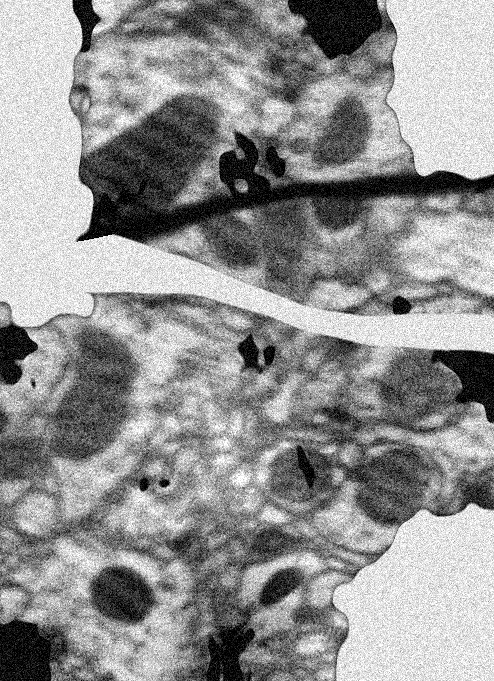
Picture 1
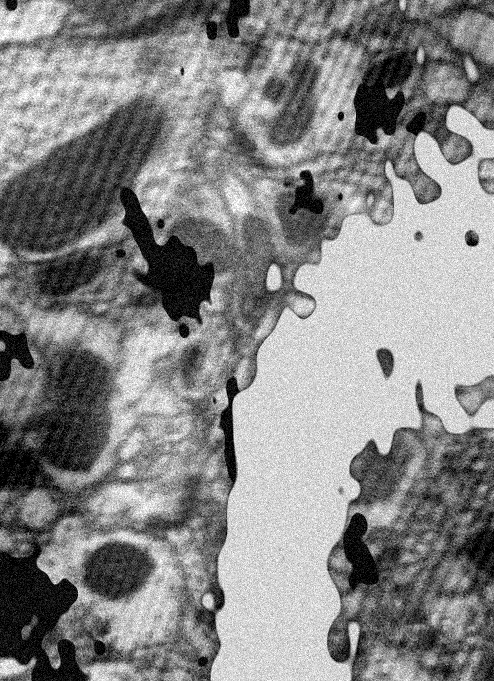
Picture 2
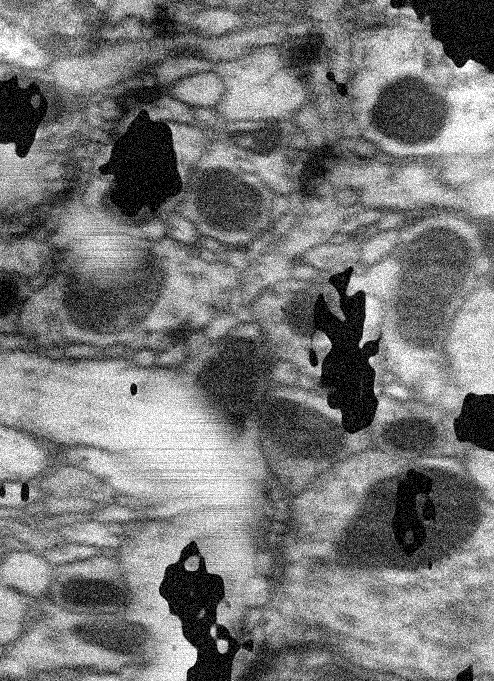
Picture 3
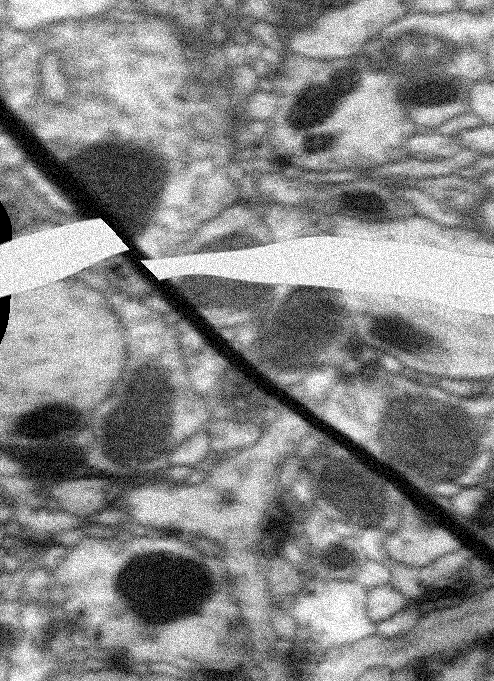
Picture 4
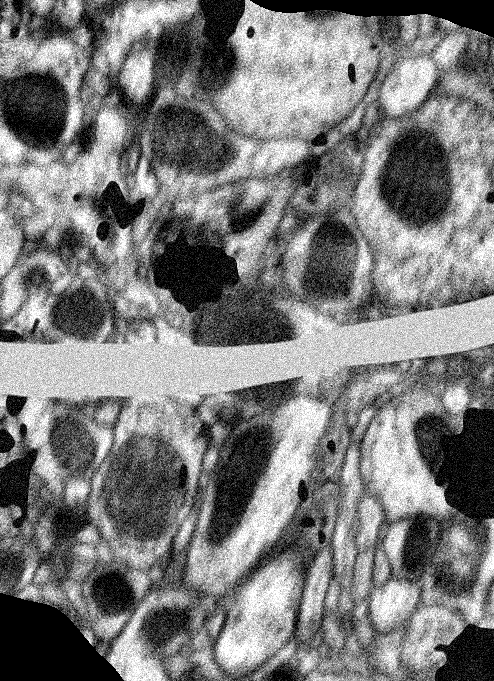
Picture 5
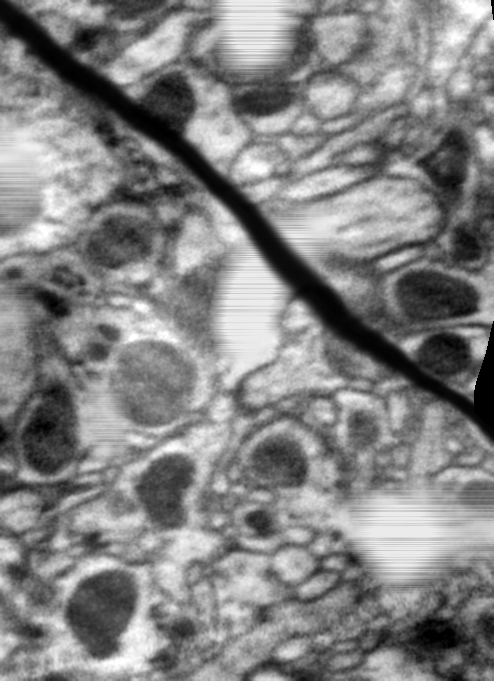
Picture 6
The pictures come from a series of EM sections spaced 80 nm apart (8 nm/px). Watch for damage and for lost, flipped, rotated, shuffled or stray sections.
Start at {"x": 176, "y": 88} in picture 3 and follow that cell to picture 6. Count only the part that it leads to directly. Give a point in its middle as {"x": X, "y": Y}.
{"x": 295, "y": 565}

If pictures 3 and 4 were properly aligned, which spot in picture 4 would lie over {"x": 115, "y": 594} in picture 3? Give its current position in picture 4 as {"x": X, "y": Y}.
{"x": 420, "y": 92}

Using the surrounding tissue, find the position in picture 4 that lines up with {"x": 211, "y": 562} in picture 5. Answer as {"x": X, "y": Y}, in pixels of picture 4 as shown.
{"x": 485, "y": 350}

